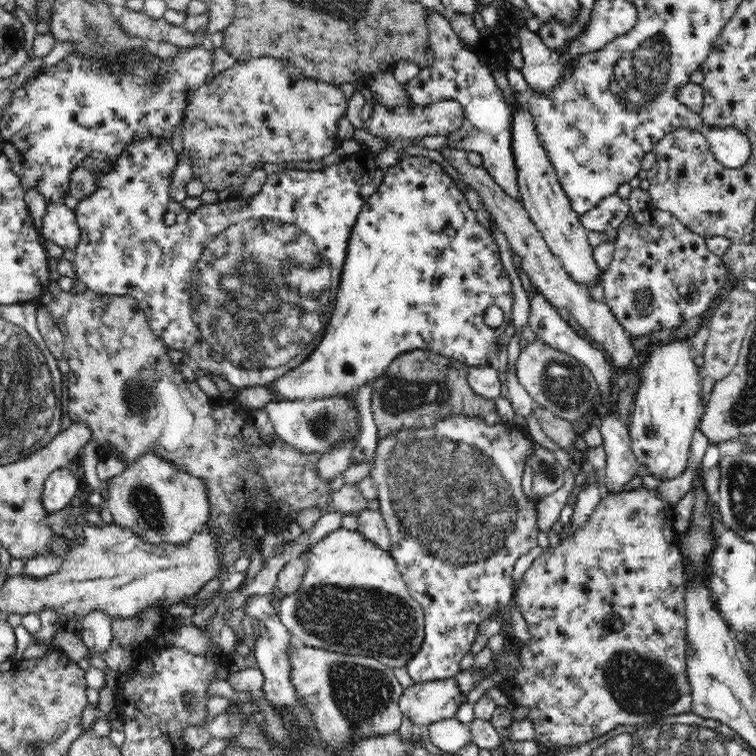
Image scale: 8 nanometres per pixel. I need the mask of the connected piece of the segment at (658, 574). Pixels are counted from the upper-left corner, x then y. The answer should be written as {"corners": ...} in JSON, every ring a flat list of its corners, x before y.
{"corners":[[644,485,634,488,630,491,620,491,604,496,597,504,596,510,588,518,585,527,578,528,572,536,561,539,559,545,555,548,549,547,540,556,534,559,532,565,524,573,521,583,513,594,513,602,516,604,517,610,520,610,522,616,528,624,531,640,524,645,518,640,512,641,512,650,504,654,496,660,492,658,491,664,483,673,474,673,473,668,462,670,454,676,444,680,436,680,432,682,416,683,404,690,399,701,400,712,402,716,406,716,411,720,414,728,418,726,428,726,434,722,455,718,456,711,459,706,466,702,466,697,480,682,482,682,490,671,501,668,504,670,514,670,510,676,503,678,503,682,498,690,500,699,509,707,526,706,529,710,530,720,536,734,536,742,543,749,549,747,570,748,579,744,591,741,593,738,602,736,610,732,613,728,620,725,642,725,659,721,661,718,671,717,675,714,690,713,692,706,692,687,688,681,686,664,687,642,687,621,685,618,685,576,683,556,680,552,678,533,673,528,673,510,656,489,648,489]]}

